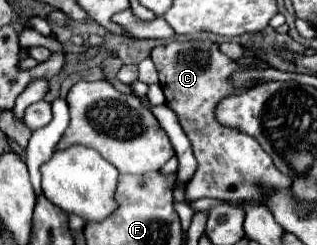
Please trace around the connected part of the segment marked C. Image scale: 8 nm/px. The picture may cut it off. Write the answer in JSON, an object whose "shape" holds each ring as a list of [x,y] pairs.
{"shape":[[[173,41],[173,43],[165,45],[165,47],[153,49],[151,61],[155,63],[155,67],[159,71],[159,83],[161,83],[161,89],[165,93],[165,99],[167,99],[165,103],[177,113],[179,123],[181,123],[183,131],[187,133],[187,137],[189,137],[189,141],[193,145],[193,153],[195,153],[195,157],[199,161],[199,167],[197,167],[193,179],[185,187],[185,197],[189,201],[197,201],[201,197],[213,197],[213,199],[221,199],[221,201],[253,199],[257,203],[265,203],[267,193],[281,191],[281,189],[287,189],[291,185],[289,177],[285,177],[273,165],[271,157],[261,149],[261,145],[253,137],[249,137],[245,133],[239,133],[235,129],[227,129],[227,127],[223,127],[223,125],[219,125],[215,121],[213,111],[215,111],[217,101],[221,101],[229,93],[243,91],[243,89],[235,89],[235,87],[231,87],[227,83],[229,75],[233,71],[237,71],[239,67],[217,49],[217,43],[213,43],[213,41]]]}

